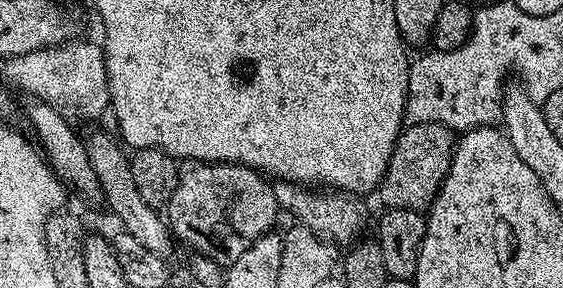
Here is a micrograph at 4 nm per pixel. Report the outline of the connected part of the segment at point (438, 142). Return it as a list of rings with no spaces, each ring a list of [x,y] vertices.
[[[417,122],[401,129],[400,138],[394,144],[394,152],[390,156],[390,164],[378,187],[378,195],[385,202],[385,207],[394,210],[427,211],[452,163],[452,134],[449,127],[439,126],[436,122]]]

